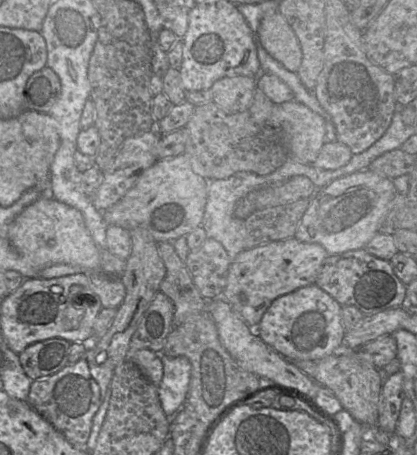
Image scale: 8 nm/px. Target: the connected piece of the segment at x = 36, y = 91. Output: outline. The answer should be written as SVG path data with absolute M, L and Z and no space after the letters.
M47 65L33 73L25 86L26 108L48 113L60 96L61 82Z

